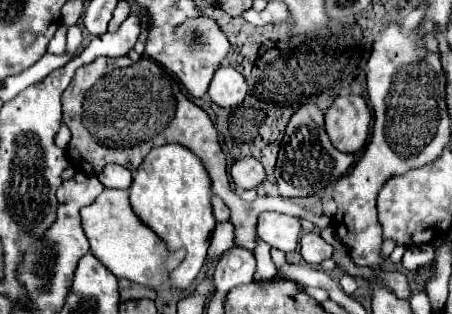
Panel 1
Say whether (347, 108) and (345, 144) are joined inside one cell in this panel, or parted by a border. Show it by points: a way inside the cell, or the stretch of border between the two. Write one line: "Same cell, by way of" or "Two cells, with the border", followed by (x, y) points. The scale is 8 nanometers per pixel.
Same cell, by way of (347, 126)

